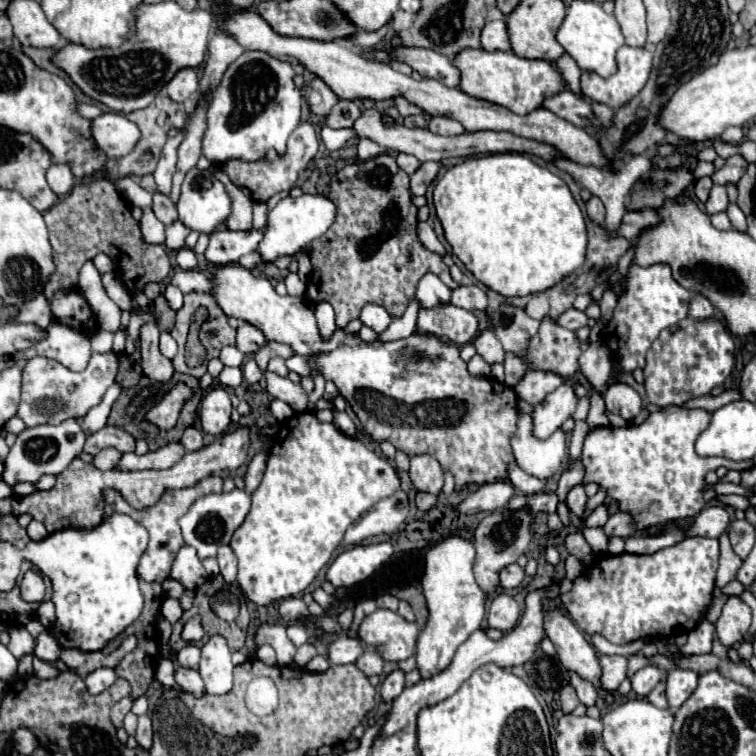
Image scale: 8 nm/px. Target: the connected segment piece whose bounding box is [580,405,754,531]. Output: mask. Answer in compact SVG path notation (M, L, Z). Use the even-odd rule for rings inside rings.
M668 405L666 409L650 413L648 419L640 425L626 425L620 429L592 429L584 441L580 457L584 467L582 485L596 483L600 489L606 489L608 497L614 497L614 501L618 501L618 511L632 515L640 531L654 525L694 517L700 513L700 509L704 509L702 493L706 487L708 471L716 471L718 467L746 471L754 467L754 461L750 459L734 463L724 457L704 459L696 455L694 441L708 427L710 415L712 413L706 409ZM648 513L652 513L652 517Z

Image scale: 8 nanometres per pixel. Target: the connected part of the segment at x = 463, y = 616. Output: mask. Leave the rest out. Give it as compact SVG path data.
M448 537L426 553L426 573L422 577L424 597L428 603L430 619L418 637L416 663L422 679L438 675L452 663L460 643L464 643L484 619L484 591L478 587L472 571L474 543L462 537Z

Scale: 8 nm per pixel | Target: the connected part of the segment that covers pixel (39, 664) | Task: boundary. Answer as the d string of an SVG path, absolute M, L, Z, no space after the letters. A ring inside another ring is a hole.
M34 656L34 674L40 679L54 679L59 675L59 668L55 665L42 661Z

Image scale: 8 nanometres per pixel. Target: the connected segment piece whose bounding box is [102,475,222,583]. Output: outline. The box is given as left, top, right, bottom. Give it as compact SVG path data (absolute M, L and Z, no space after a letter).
M210 475L206 479L202 479L200 483L196 483L194 487L186 487L186 489L176 489L176 491L164 491L164 495L160 497L158 505L152 505L152 507L146 507L146 509L134 509L118 491L102 491L102 499L104 499L104 515L102 519L108 519L112 517L114 513L124 513L124 515L130 515L132 519L136 519L142 527L146 527L150 539L148 539L148 549L144 551L142 559L140 559L140 565L138 565L138 577L144 579L144 581L156 581L156 583L164 583L170 575L170 567L172 567L172 561L176 557L176 553L180 551L180 547L184 545L182 541L182 533L180 533L180 525L178 525L178 519L182 515L186 515L188 507L208 495L208 493L220 493L222 491L222 477L220 475Z

